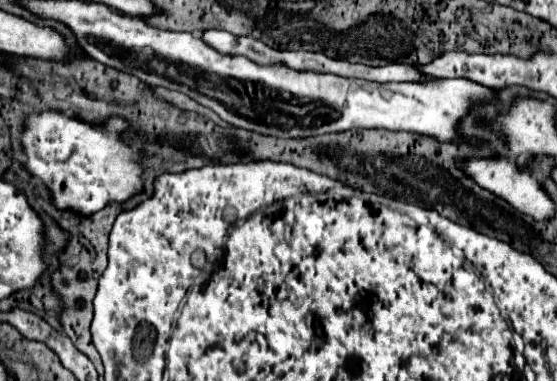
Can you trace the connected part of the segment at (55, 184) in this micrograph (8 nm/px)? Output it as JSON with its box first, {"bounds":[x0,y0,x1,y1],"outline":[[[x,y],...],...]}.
{"bounds":[25,111,143,215],"outline":[[[55,111],[31,115],[25,123],[25,167],[33,177],[45,181],[53,191],[53,201],[59,209],[73,209],[83,215],[93,215],[109,201],[127,201],[143,189],[139,155],[119,137],[125,131],[125,121],[109,119],[103,127],[95,127]]]}

